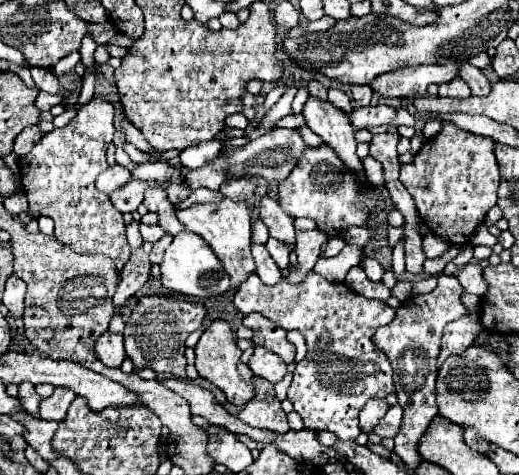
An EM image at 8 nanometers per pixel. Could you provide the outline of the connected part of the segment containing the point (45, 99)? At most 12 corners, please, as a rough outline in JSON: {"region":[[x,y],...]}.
{"region":[[41,91],[35,105],[41,111],[63,103],[61,93],[45,93]]}

